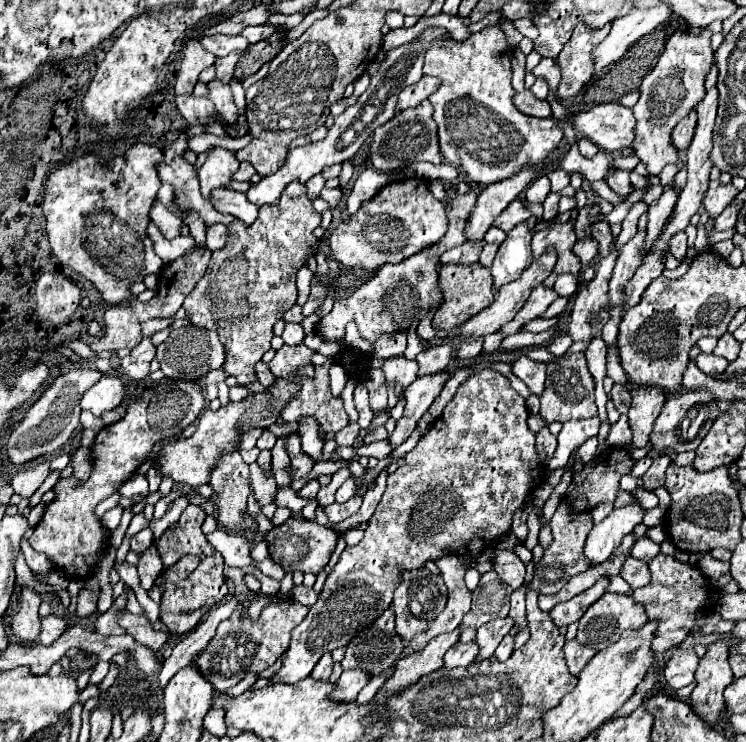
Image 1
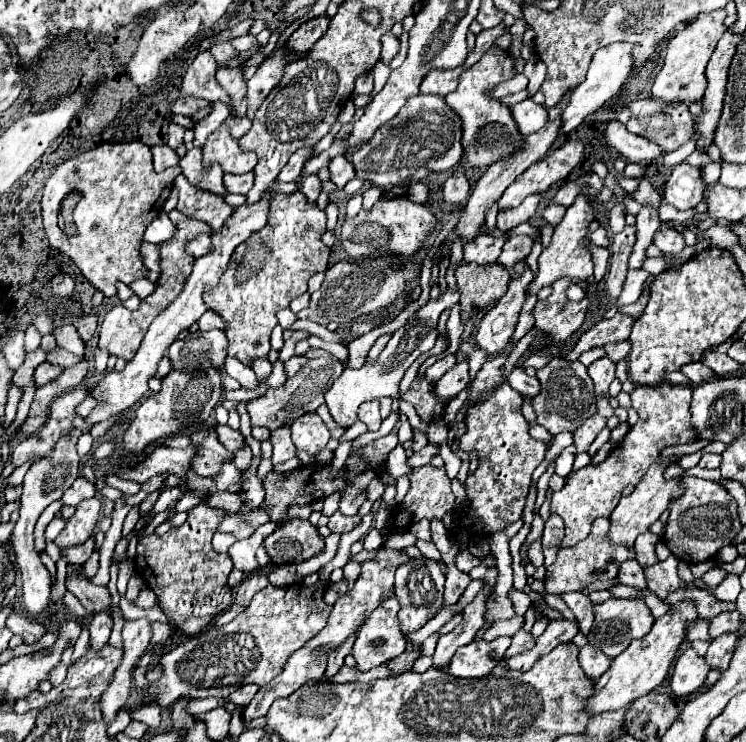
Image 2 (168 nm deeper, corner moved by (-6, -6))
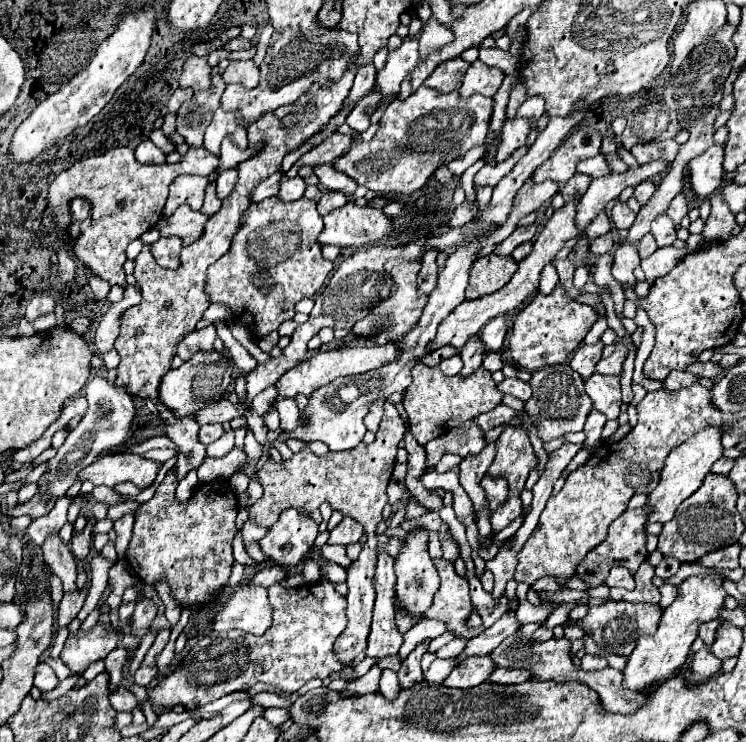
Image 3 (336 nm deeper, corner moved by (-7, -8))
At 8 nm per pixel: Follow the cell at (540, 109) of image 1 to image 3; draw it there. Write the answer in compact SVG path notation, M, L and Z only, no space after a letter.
M509 118L509 120L505 120L505 124L501 128L501 144L499 144L497 156L495 156L497 162L509 158L513 150L517 150L519 146L523 146L527 142L527 136L531 132L531 122L533 120L529 120L529 118Z

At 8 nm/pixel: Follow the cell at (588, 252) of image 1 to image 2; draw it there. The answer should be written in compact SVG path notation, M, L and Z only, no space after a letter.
M580 194L574 200L574 204L566 210L566 216L562 218L562 222L556 226L550 246L542 250L540 264L538 264L538 276L528 286L530 294L538 294L544 286L554 284L562 276L580 278L580 280L586 280L588 276L592 276L594 264L592 264L592 252L588 250L588 226L592 220L594 220L594 204L592 204L590 196Z

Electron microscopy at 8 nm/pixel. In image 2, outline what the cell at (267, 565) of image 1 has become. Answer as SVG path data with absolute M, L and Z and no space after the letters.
M262 524L260 528L256 528L256 532L254 532L250 538L238 540L238 542L228 550L228 554L230 554L232 562L234 562L234 566L236 566L238 570L242 570L244 574L252 574L252 572L258 568L256 558L254 558L256 550L258 550L260 544L264 542L264 538L266 538L268 534L272 534L276 528L278 528L278 524Z

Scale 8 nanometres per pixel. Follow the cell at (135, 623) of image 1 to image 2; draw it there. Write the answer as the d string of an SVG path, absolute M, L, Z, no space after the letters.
M70 574L66 576L66 590L82 602L88 614L96 614L102 610L110 612L110 594L106 586L96 586L82 574Z

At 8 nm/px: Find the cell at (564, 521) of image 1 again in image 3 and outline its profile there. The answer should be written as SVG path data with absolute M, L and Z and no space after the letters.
M647 506L637 508L637 510L625 510L611 526L607 532L607 538L597 546L587 552L583 562L577 566L577 578L581 578L589 588L595 588L605 582L607 572L615 564L623 564L631 572L639 568L639 564L647 558L647 548L645 548L645 520L647 520Z

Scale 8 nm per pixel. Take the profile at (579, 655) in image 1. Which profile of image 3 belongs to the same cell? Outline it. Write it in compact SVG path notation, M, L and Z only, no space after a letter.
M585 654L585 656L581 658L581 668L583 668L583 670L589 670L589 672L603 670L603 668L607 668L607 666L609 666L609 664L607 664L607 658L603 658L603 656Z

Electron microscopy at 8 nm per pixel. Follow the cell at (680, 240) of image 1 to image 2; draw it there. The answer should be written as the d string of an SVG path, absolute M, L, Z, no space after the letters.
M662 224L658 234L654 234L654 246L660 248L664 254L678 254L684 248L684 238L674 228Z

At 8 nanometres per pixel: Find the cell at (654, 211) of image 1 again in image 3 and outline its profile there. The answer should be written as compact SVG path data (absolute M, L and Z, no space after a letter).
M713 144L707 152L689 162L689 184L697 200L709 198L723 178L723 146Z

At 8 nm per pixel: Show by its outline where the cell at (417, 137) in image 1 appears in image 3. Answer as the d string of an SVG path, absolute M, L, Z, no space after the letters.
M419 86L407 100L393 100L379 122L377 134L369 142L355 142L335 160L335 168L373 192L387 196L413 194L439 166L463 158L465 152L485 142L493 104L493 98L481 94L459 98L457 92L439 94L433 88Z

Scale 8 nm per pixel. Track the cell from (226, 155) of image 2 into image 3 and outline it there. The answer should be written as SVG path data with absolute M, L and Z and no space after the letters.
M219 108L219 110L215 112L211 124L209 124L207 130L205 130L205 142L203 142L203 146L205 146L211 154L219 156L221 142L223 142L223 138L227 138L227 136L229 136L241 150L247 150L247 148L249 148L249 144L247 144L247 130L245 130L243 122L241 122L235 114L223 112L223 110Z

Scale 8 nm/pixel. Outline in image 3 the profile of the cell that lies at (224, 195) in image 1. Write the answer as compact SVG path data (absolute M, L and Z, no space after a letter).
M179 206L175 210L175 214L161 220L157 224L157 228L161 230L161 236L179 236L179 238L183 238L183 242L187 246L187 244L193 244L195 240L199 240L203 236L207 220L209 220L209 216L203 214L201 210Z

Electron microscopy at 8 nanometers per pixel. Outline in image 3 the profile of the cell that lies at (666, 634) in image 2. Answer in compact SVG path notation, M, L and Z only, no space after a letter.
M715 574L689 576L687 580L681 582L675 602L663 610L657 632L653 636L639 638L633 654L627 658L627 664L623 668L625 686L629 686L635 692L645 692L651 684L667 680L669 676L673 676L677 668L685 664L689 648L697 638L699 626L709 620L715 620L719 610L723 608L723 600L727 592L721 588L721 582L723 576L715 576Z

